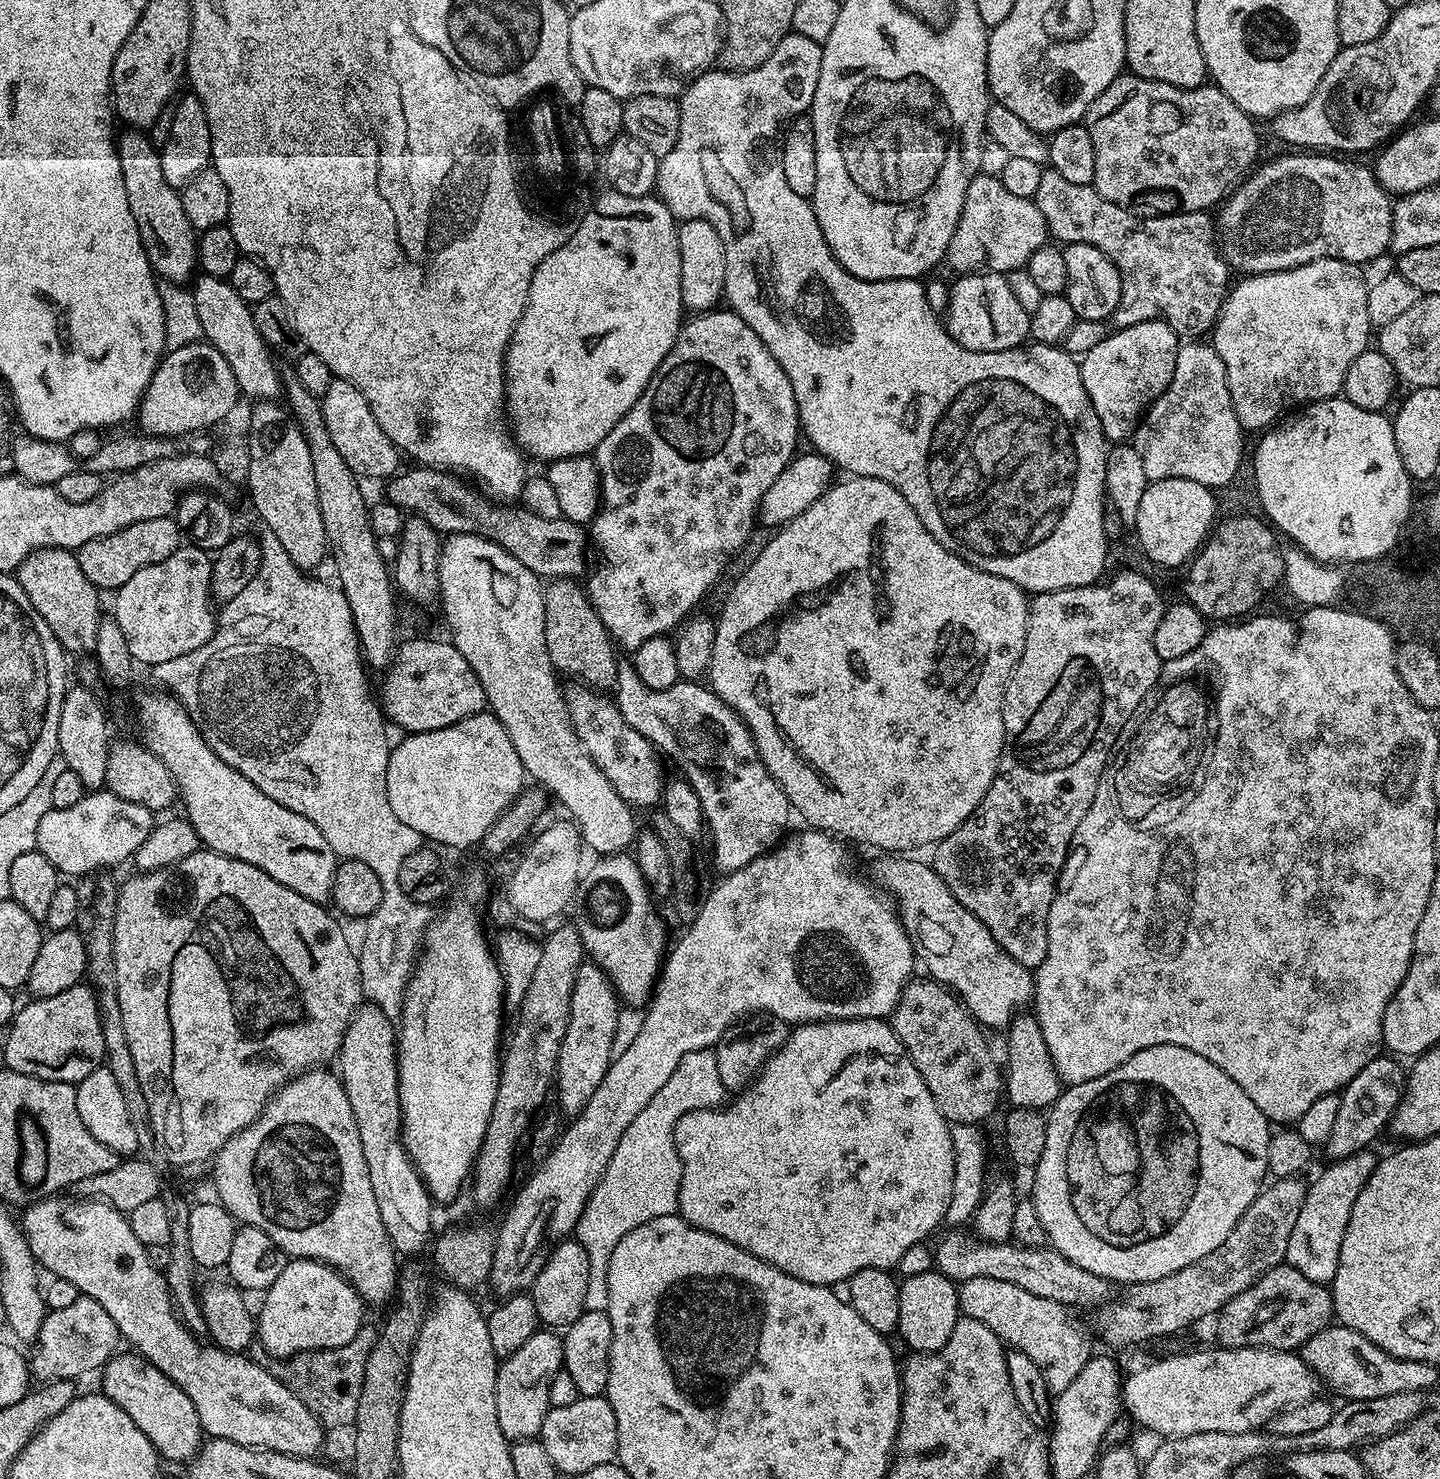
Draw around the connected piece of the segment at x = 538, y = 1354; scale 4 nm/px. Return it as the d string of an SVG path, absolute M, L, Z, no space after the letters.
M537 1330L514 1354L499 1361L494 1402L498 1402L498 1426L502 1426L502 1434L510 1442L539 1437L550 1407L550 1382L554 1382L554 1374L561 1372L563 1366L564 1342L552 1330Z

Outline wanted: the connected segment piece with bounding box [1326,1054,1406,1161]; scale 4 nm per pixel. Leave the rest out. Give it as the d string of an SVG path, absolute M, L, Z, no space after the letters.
M1388 1054L1375 1056L1351 1082L1339 1093L1340 1105L1335 1115L1334 1128L1330 1132L1326 1145L1329 1161L1341 1160L1355 1152L1362 1152L1373 1147L1372 1143L1379 1138L1392 1123L1392 1115L1404 1096L1405 1069L1400 1069L1401 1061Z

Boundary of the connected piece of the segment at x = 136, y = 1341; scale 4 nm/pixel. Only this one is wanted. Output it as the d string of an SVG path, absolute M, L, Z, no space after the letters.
M57 1194L46 1200L37 1200L35 1204L23 1209L22 1229L28 1243L28 1249L41 1269L44 1268L55 1279L74 1282L82 1296L89 1296L114 1318L121 1337L128 1340L133 1349L145 1360L149 1360L166 1378L180 1387L194 1402L198 1410L200 1427L209 1437L218 1440L238 1442L251 1448L265 1448L271 1452L281 1452L290 1456L312 1458L324 1444L326 1429L316 1415L298 1399L282 1381L267 1367L255 1364L248 1354L228 1352L211 1343L201 1342L178 1315L169 1292L165 1273L155 1268L148 1257L148 1249L130 1230L130 1222L125 1213L100 1198L75 1198L67 1200L67 1195Z

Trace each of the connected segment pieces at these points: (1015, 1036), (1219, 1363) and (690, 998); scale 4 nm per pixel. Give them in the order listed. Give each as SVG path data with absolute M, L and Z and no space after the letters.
M1018 1014L1016 1015L1011 1024L1006 1029L1006 1035L1008 1035L1008 1072L1006 1068L1006 1079L1003 1081L1002 1088L1006 1093L1006 1100L1009 1100L1009 1105L1012 1108L1035 1108L1037 1110L1048 1110L1051 1109L1052 1105L1056 1103L1062 1091L1062 1081L1058 1070L1054 1070L1054 1062L1050 1058L1050 1050L1046 1050L1046 1038L1042 1038L1042 1026L1038 1026L1035 1015L1032 1014Z
M1204 1348L1201 1352L1180 1352L1177 1356L1164 1356L1145 1368L1140 1368L1132 1377L1125 1379L1122 1384L1122 1408L1125 1413L1129 1412L1142 1427L1148 1432L1157 1432L1160 1438L1185 1436L1195 1432L1221 1432L1222 1434L1242 1434L1243 1432L1255 1432L1263 1429L1279 1412L1285 1408L1293 1408L1299 1404L1305 1404L1317 1399L1321 1395L1322 1381L1314 1374L1314 1370L1295 1351L1283 1352L1273 1348Z
M819 830L804 831L808 832L794 833L788 841L785 839L783 842L777 843L771 850L754 858L754 862L750 862L744 868L739 868L737 872L721 875L720 881L707 893L702 910L691 917L692 925L685 930L684 937L673 948L671 945L660 969L660 978L656 982L652 998L646 1005L648 1013L645 1014L644 1021L641 1022L640 1029L636 1032L636 1037L624 1049L622 1049L623 1047L619 1049L618 1055L606 1070L606 1078L602 1078L602 1086L598 1086L598 1090L594 1090L590 1102L586 1102L584 1109L569 1123L572 1125L569 1128L567 1125L561 1131L555 1146L548 1151L547 1156L539 1161L540 1165L533 1170L532 1177L521 1186L516 1201L509 1206L508 1213L505 1214L504 1221L500 1224L500 1232L498 1228L495 1233L496 1253L492 1259L490 1285L492 1284L493 1290L497 1292L497 1297L507 1298L513 1294L527 1293L531 1289L533 1282L536 1281L542 1270L550 1246L573 1235L578 1218L584 1212L590 1194L606 1174L606 1166L610 1162L610 1158L614 1158L614 1150L618 1150L618 1142L622 1142L622 1134L626 1134L626 1126L630 1126L630 1122L634 1122L634 1118L638 1118L638 1114L642 1114L642 1110L646 1110L646 1102L650 1102L650 1098L654 1098L654 1094L658 1094L658 1090L662 1090L662 1086L666 1086L670 1074L674 1074L674 1070L678 1070L678 1062L682 1062L682 1058L686 1058L688 1052L715 1049L731 1029L728 1027L736 1019L739 1021L741 1018L748 1018L753 1014L767 1014L774 1018L780 1018L790 1026L813 1024L819 1020L883 1020L891 1017L908 981L913 979L912 967L918 964L918 952L914 947L914 941L908 929L900 921L895 907L867 879L864 881L862 877L852 873L852 860L848 857L847 850L844 849L845 841Z

